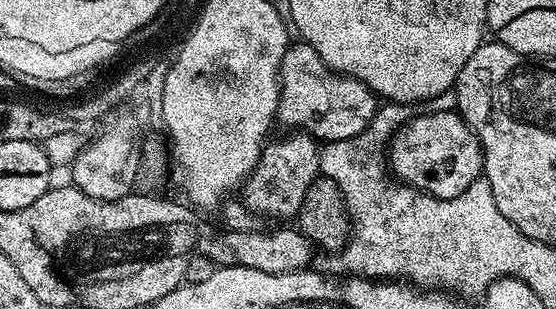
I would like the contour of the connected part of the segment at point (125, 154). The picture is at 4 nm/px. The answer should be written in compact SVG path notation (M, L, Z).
M117 116L93 141L86 143L74 158L71 165L73 172L72 187L78 188L83 194L87 194L96 200L103 202L115 202L119 198L130 195L134 191L133 183L139 180L139 171L142 163L142 145L137 142L137 128L133 125L133 120L129 116Z

